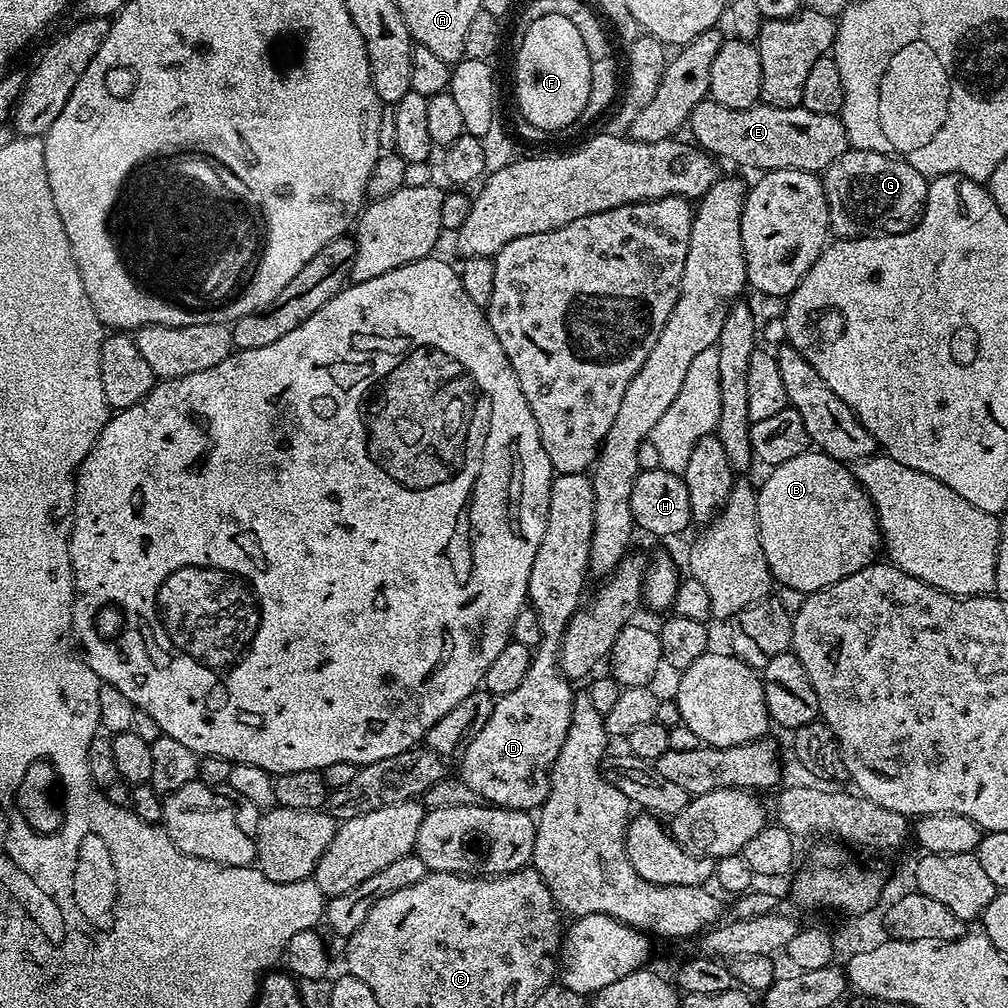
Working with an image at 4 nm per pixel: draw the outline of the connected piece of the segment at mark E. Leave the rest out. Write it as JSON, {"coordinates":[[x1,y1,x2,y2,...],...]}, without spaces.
{"coordinates":[[709,98,694,106,686,128,687,131,692,131,691,139,696,147,703,148,709,156,721,161,729,160,732,164,741,164,744,168,760,168,761,173,774,170,806,170,823,174,835,160,842,158,842,154,850,151,846,126,839,115,814,114,814,110,806,110,802,106,779,108,761,102,746,110,730,110,730,106,722,106,717,100]]}

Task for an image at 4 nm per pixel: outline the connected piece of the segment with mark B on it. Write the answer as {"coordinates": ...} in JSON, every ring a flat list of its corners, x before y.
{"coordinates":[[809,450,798,454,798,458,790,458,790,462,775,465,769,472,772,473,756,493,758,530,762,554,766,554,768,568,777,585,785,584,799,594,820,592,877,559,882,537,876,508,847,463,830,458,822,451]]}

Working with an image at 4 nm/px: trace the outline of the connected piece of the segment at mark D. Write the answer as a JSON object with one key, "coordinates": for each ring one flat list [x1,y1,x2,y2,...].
{"coordinates":[[562,472,553,475,552,485,550,486,550,510,546,514,546,534,542,534,542,542,538,542,538,554,534,554,534,566,530,566,530,582,528,583,528,600,530,601,530,607,538,614,538,626,542,630,542,638,540,644,534,650,530,670,526,670,526,678,522,678,521,684,516,689,510,690,510,694,497,699,494,714,490,714,490,722,486,722,486,726,482,726,482,730,478,730,476,737,470,743,464,745,462,755,459,757,459,760,461,759,460,769,458,769,460,779,466,782,466,786,470,786,470,790,474,790,474,794,480,796,481,801,497,808,536,810,539,809,548,796,548,775,552,773,552,767,558,758,558,750,562,750,562,742,566,742,566,730,570,730,570,714,572,713,572,701,574,699,573,685,560,673,560,639,566,630,569,618,576,613,577,608,581,607,582,599,580,600,580,595,584,592,584,583,590,580,588,563,590,562,590,538,593,534,594,490,592,489,591,479,584,472]]}

